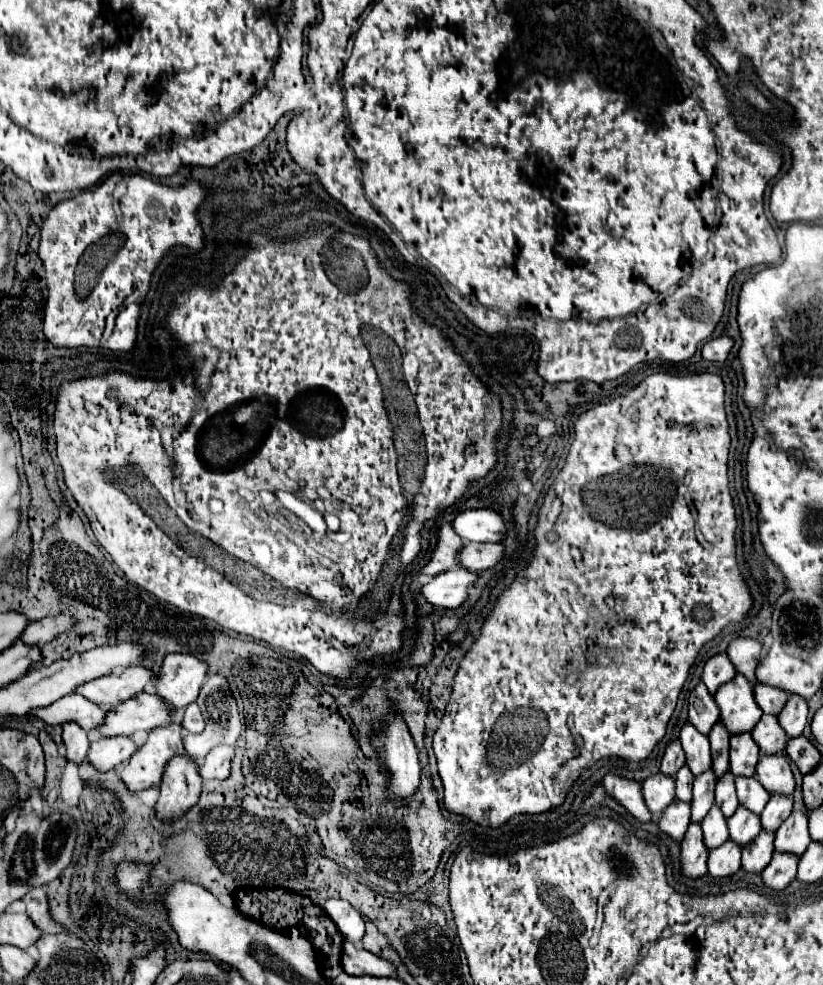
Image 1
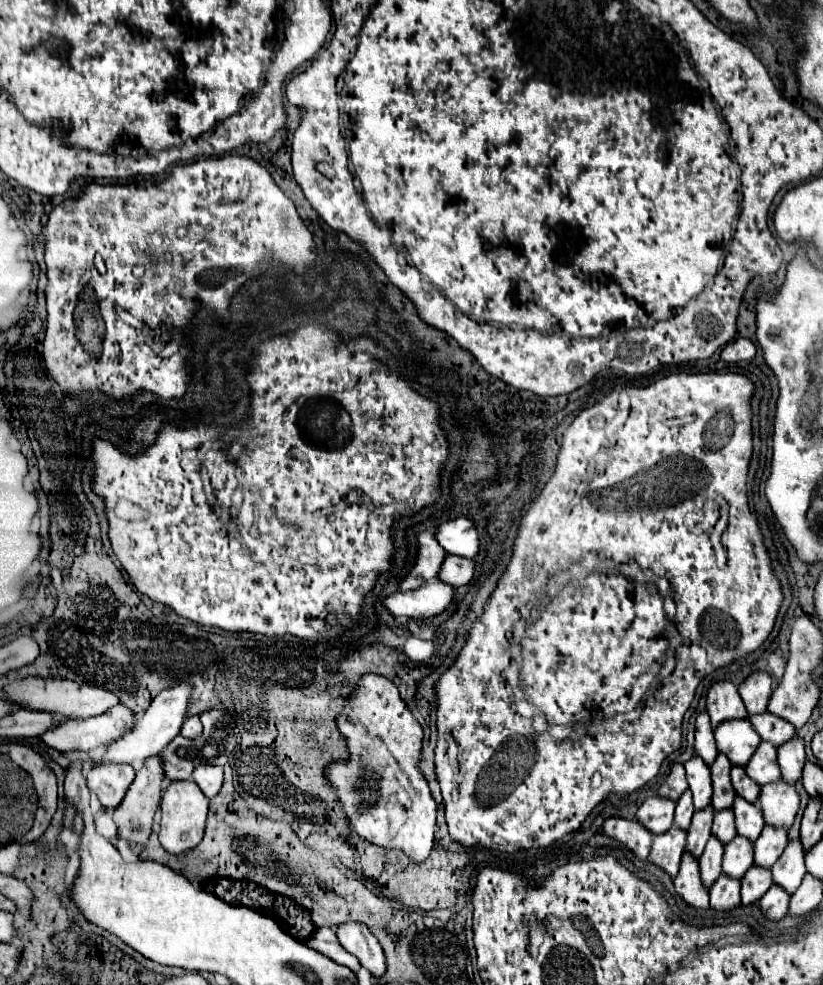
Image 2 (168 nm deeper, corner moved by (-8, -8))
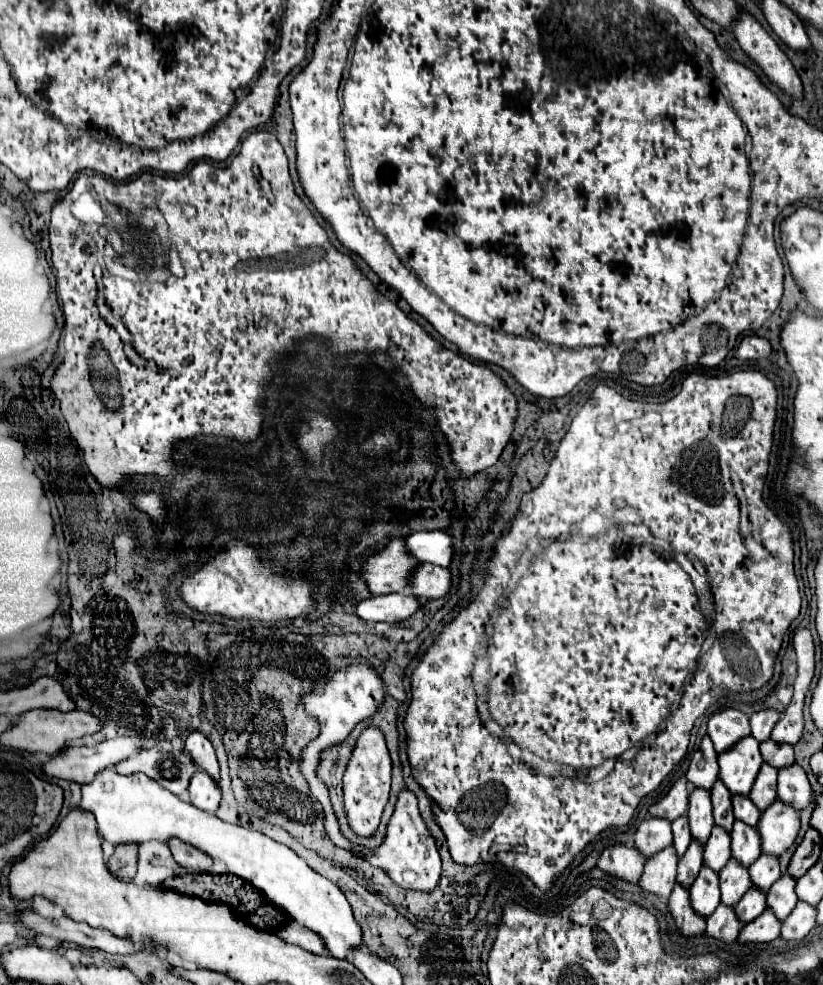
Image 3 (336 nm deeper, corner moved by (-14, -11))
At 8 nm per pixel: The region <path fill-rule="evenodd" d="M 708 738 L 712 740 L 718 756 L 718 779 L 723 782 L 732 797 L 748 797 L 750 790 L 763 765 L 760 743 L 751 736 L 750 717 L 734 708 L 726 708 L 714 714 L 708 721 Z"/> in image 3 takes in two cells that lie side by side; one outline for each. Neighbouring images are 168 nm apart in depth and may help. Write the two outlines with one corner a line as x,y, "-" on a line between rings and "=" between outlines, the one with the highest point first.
727,707
710,717
707,735
712,740
716,755
721,756
734,749
742,738
751,735
750,717
=
746,736
734,749
718,756
718,779
732,797
748,797
763,764
760,743

